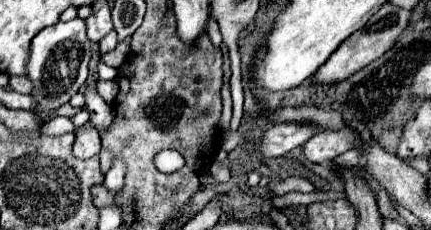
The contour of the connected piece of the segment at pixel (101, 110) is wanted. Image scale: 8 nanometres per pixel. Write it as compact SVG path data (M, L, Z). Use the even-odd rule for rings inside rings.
M95 87L87 89L85 99L87 99L85 105L87 105L87 111L89 111L89 121L91 121L99 131L109 129L109 125L113 123L113 117L115 117L115 109L112 104L105 102L97 91L95 91Z

